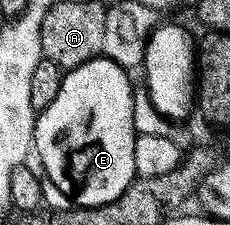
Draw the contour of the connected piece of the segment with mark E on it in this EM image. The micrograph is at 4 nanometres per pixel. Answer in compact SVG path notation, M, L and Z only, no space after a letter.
M91 59L82 65L78 65L74 70L65 74L62 81L62 89L58 89L58 97L54 97L54 101L50 101L50 105L46 105L44 111L39 112L36 116L36 134L34 136L34 155L40 158L40 163L44 166L44 171L48 174L48 179L61 191L64 195L69 195L71 202L78 207L97 207L98 205L106 205L110 201L114 201L118 197L122 197L122 193L132 180L137 178L135 169L135 141L138 136L136 129L136 99L132 96L132 83L128 80L129 72L116 64L112 59Z

